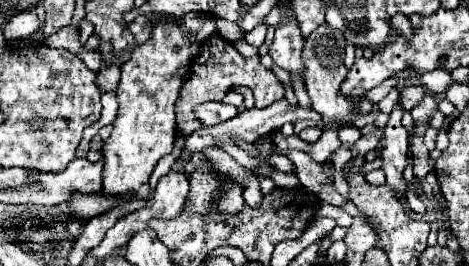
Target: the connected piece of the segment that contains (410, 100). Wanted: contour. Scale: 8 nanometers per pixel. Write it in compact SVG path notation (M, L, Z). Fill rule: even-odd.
M412 85L412 87L402 89L400 97L404 97L404 109L410 111L424 97L424 93L426 93L426 87L422 87L422 85Z

